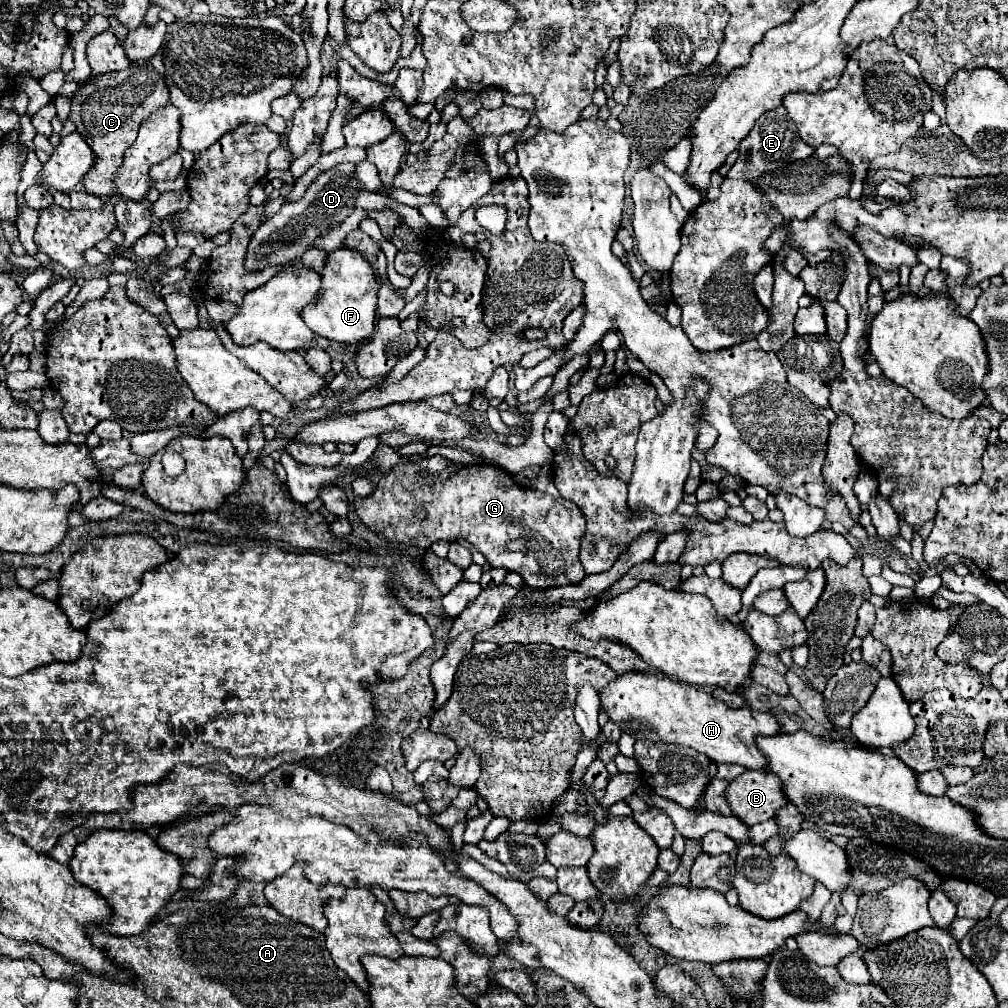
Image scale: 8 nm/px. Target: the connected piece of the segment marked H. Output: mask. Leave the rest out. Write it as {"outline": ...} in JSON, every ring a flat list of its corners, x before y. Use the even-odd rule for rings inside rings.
{"outline":[[627,673,619,675,613,683,599,693,601,709,631,737,641,741,661,741,693,747,705,753,715,763,737,763,745,769,767,771,763,753,757,747,757,737,781,735,781,725,771,713,761,713,751,707,731,709,711,693,673,681,667,675]]}

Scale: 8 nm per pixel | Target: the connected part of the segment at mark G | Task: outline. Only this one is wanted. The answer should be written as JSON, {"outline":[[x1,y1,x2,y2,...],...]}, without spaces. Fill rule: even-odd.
{"outline":[[441,455,421,457,421,461,402,458,400,463,379,479,377,489,371,495,355,495,353,507,357,517,365,527,377,535,383,535,387,541,399,541,423,549,439,539,455,541,461,537,479,553,483,553,491,567,505,569,511,569,511,551,507,549,507,543,523,539,527,553,523,555,523,563,517,573,531,587,559,587,579,583,585,577,585,571,579,563,585,517,573,501,521,487,515,483,511,473,489,463,459,467,451,477,437,479,433,487,419,479,421,471,439,475,449,467,453,467,453,461],[419,507,425,509,425,519,415,515]]}

